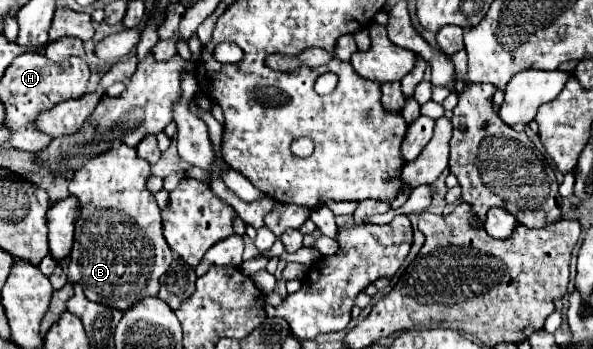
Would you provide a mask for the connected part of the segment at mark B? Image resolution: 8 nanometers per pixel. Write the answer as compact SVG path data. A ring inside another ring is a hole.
M121 145L119 149L105 151L95 159L87 161L87 165L81 167L75 173L73 181L69 183L69 193L77 197L81 215L75 225L75 245L71 251L71 265L69 265L67 279L69 283L81 283L85 297L93 303L127 311L139 299L157 297L159 277L165 275L165 271L173 261L173 253L167 247L161 231L161 221L159 221L161 211L155 203L153 193L149 193L145 187L149 173L151 173L149 163L145 163L145 159L137 159L137 151L133 147Z

